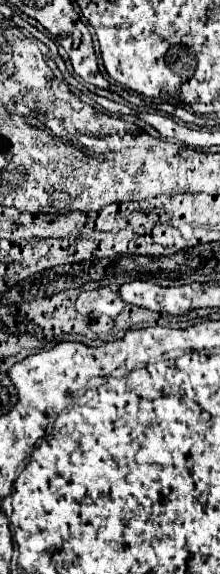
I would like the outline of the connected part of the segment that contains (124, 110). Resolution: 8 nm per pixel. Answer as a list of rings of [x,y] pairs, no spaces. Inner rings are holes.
[[[91,93],[90,95],[92,100],[96,101],[100,106],[102,106],[106,111],[110,113],[120,113],[122,115],[134,114],[134,111],[132,109],[129,109],[127,106],[116,103],[107,98],[98,96],[94,93]]]

